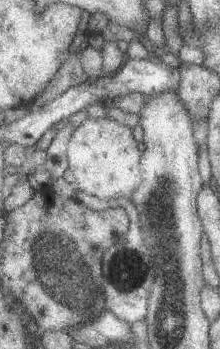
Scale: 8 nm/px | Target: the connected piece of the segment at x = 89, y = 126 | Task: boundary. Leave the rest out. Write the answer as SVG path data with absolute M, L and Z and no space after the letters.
M85 117L82 123L70 130L66 144L68 169L72 172L77 189L87 197L116 201L129 198L139 184L139 156L132 129L109 117Z

